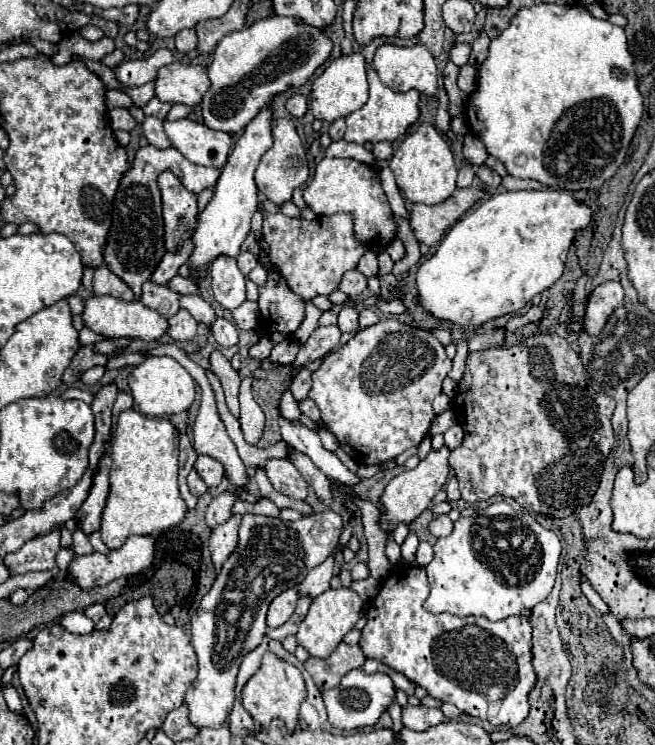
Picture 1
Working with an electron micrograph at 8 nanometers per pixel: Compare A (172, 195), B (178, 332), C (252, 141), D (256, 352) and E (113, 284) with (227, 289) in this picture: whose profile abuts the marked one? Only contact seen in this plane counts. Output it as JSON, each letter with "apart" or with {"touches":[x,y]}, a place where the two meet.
{"A":"apart","B":"apart","C":{"touches":[221,255]},"D":"apart","E":"apart"}

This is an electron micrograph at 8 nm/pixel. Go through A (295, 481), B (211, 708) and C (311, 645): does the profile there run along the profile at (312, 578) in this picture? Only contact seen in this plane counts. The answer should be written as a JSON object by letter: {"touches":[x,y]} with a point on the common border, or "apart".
{"A":"apart","B":{"touches":[314,567]},"C":{"touches":[321,593]}}

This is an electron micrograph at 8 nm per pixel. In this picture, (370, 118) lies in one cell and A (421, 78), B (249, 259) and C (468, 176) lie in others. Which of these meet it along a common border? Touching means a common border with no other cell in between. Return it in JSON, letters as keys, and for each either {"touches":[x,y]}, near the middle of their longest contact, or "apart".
{"A":{"touches":[390,87]},"B":"apart","C":"apart"}

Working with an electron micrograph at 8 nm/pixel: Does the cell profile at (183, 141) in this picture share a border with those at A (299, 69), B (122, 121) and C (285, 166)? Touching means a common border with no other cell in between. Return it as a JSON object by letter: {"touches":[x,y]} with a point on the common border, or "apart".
{"A":{"touches":[217,129]},"B":"apart","C":"apart"}

